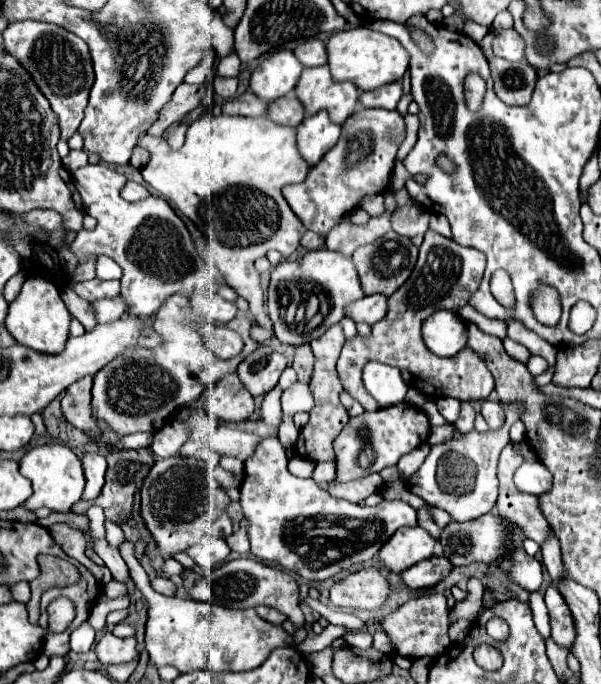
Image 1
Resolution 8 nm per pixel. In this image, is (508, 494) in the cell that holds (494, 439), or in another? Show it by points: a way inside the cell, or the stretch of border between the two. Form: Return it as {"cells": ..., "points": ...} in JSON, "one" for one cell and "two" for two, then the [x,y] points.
{"cells":"two","points":[[494,511],[494,507],[498,498],[498,461],[501,452],[503,451],[503,448],[505,448],[505,446],[507,446],[507,444],[512,441]]}

